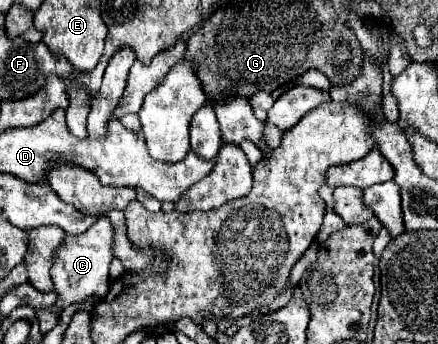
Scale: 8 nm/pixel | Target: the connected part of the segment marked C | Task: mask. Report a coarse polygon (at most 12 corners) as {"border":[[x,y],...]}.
{"border":[[112,225],[66,235],[52,265],[54,311],[106,297]]}

